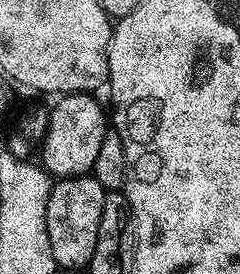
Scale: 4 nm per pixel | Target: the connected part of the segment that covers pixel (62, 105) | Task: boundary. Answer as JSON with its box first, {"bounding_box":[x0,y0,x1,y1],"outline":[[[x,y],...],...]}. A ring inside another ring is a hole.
{"bounding_box":[42,92,110,178],"outline":[[[91,92],[66,93],[59,98],[56,106],[51,106],[48,128],[42,138],[44,161],[42,165],[53,178],[82,177],[91,174],[94,159],[102,148],[102,139],[110,131],[110,121],[106,109],[95,101]]]}

